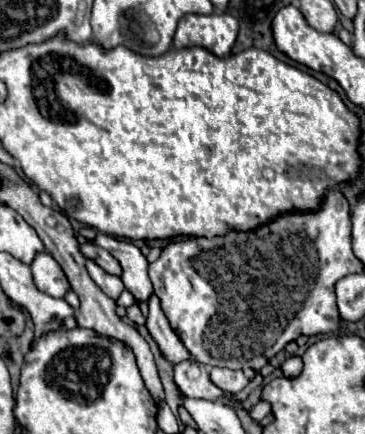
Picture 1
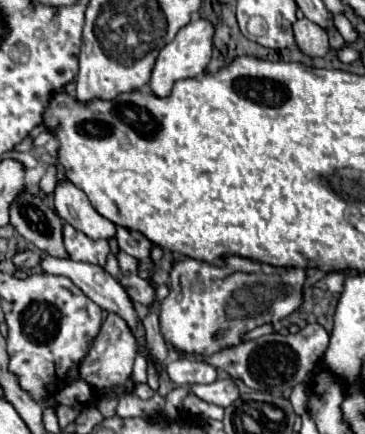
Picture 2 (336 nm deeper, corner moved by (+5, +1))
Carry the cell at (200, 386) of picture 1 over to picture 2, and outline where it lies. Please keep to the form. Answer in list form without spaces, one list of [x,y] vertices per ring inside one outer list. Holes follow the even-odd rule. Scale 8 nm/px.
[[[230,377],[216,379],[214,383],[206,383],[206,385],[192,385],[192,393],[202,401],[218,407],[228,407],[230,403],[234,403],[234,399],[240,397],[240,391]]]

